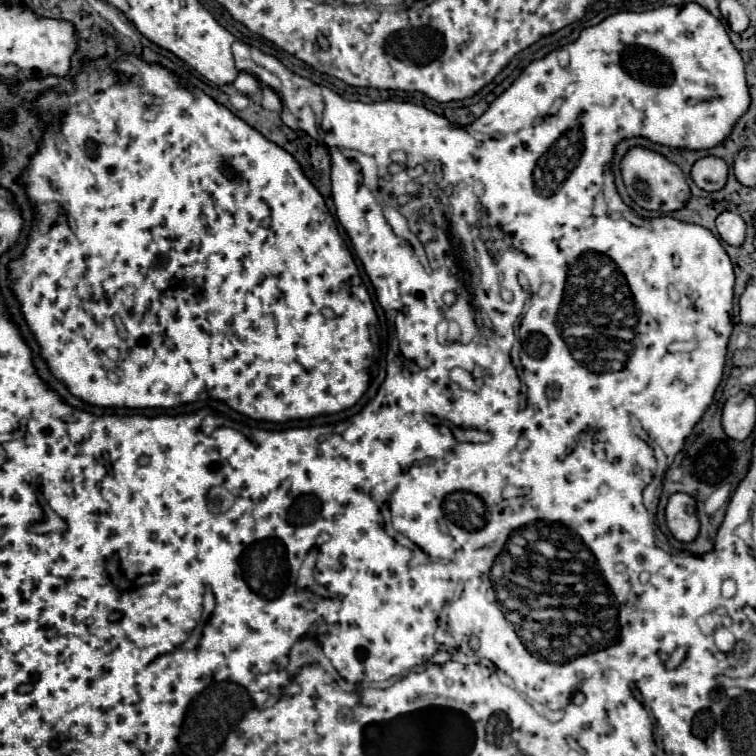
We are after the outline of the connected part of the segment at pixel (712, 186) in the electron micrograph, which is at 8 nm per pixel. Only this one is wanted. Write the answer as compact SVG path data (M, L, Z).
M713 155L697 159L691 167L691 177L703 191L719 191L727 181L727 173L729 173L727 163Z

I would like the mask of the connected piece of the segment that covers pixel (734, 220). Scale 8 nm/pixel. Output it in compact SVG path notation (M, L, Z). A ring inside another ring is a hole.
M723 211L717 217L717 231L721 239L729 245L741 245L745 239L745 221L731 211Z

